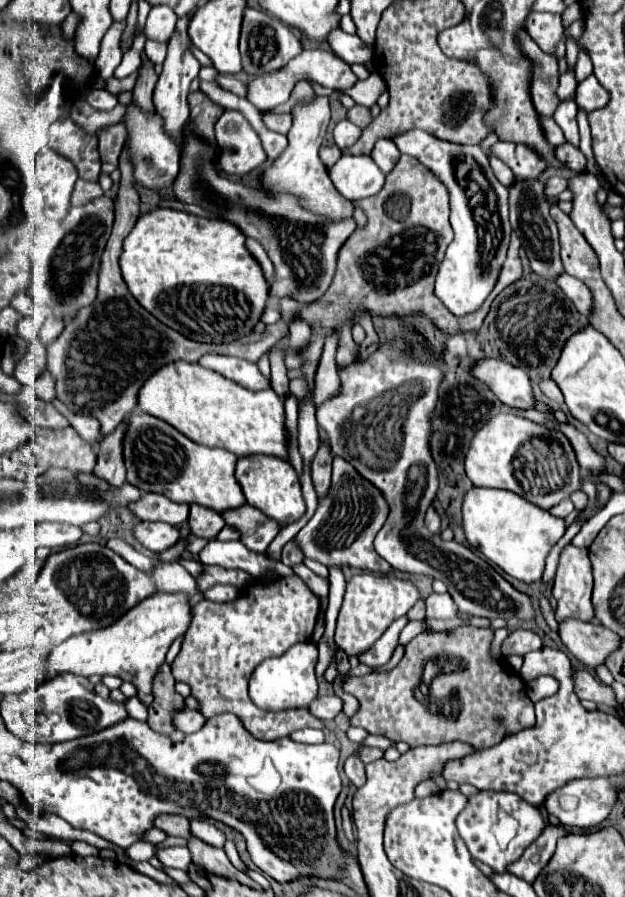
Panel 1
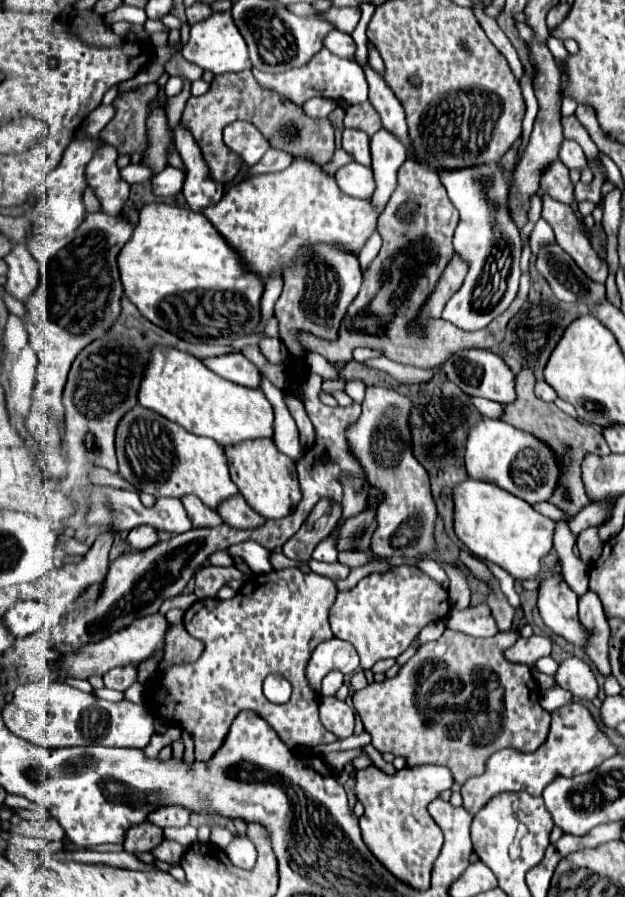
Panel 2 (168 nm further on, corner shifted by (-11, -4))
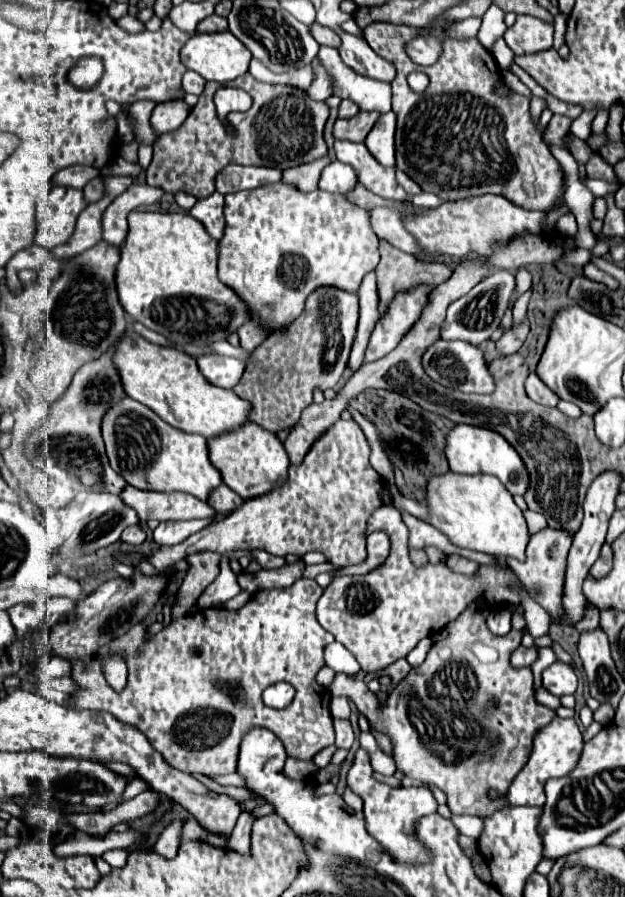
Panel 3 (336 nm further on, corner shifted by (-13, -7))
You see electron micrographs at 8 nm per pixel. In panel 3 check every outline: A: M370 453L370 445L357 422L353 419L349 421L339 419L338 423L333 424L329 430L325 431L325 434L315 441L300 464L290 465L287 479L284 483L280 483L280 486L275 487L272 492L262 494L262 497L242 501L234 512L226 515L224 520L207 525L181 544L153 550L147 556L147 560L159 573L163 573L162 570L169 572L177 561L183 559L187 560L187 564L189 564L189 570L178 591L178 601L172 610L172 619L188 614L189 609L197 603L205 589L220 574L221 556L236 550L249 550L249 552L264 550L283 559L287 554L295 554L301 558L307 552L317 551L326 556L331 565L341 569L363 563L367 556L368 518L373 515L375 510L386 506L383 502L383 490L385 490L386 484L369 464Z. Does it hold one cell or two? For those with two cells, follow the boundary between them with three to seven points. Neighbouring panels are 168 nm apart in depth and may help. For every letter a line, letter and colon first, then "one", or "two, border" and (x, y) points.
A: two, border (221, 555), (212, 550), (203, 550), (191, 552), (184, 558)

